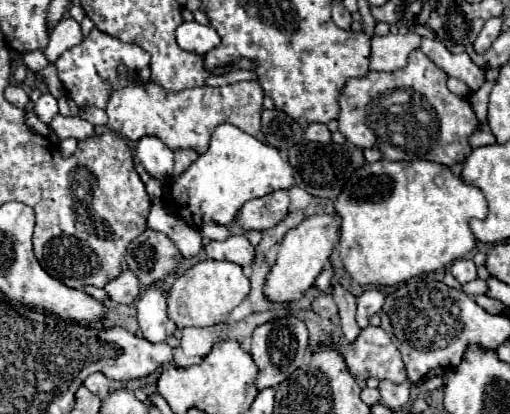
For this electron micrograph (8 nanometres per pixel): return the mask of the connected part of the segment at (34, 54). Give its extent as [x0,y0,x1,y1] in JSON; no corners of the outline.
[22,51,48,71]

